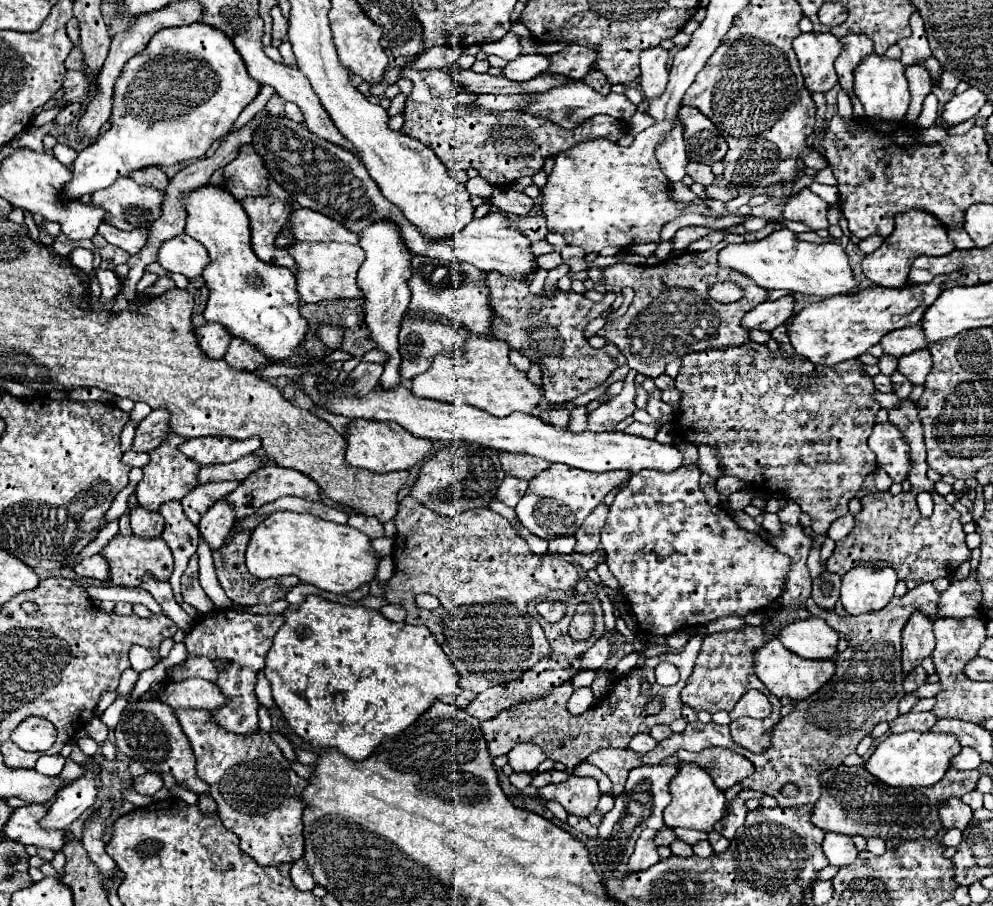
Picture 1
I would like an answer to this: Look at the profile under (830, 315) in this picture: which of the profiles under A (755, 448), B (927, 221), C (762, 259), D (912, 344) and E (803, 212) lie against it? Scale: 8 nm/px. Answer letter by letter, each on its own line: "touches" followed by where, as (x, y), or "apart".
A: touches (822, 364)
B: touches (890, 287)
C: touches (839, 294)
D: touches (899, 328)
E: apart

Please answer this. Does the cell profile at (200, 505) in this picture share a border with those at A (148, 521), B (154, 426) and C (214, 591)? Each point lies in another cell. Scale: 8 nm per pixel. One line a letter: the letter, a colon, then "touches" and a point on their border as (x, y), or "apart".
A: apart
B: apart
C: apart

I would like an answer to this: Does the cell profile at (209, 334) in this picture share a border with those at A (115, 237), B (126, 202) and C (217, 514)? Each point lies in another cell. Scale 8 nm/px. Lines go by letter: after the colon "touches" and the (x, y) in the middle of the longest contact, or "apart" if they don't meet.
A: apart
B: apart
C: apart

